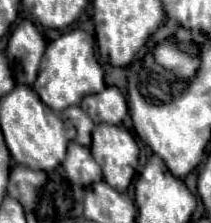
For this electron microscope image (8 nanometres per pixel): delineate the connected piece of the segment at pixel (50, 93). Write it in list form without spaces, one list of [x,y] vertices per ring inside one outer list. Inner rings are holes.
[[[72,29],[47,44],[44,57],[42,57],[42,65],[40,65],[40,75],[34,83],[34,91],[52,111],[62,111],[70,105],[76,105],[82,101],[84,95],[100,93],[104,87],[106,87],[104,73],[102,73],[100,63],[94,57],[92,35],[88,35],[82,29]],[[46,63],[48,63],[48,71],[46,71]]]

